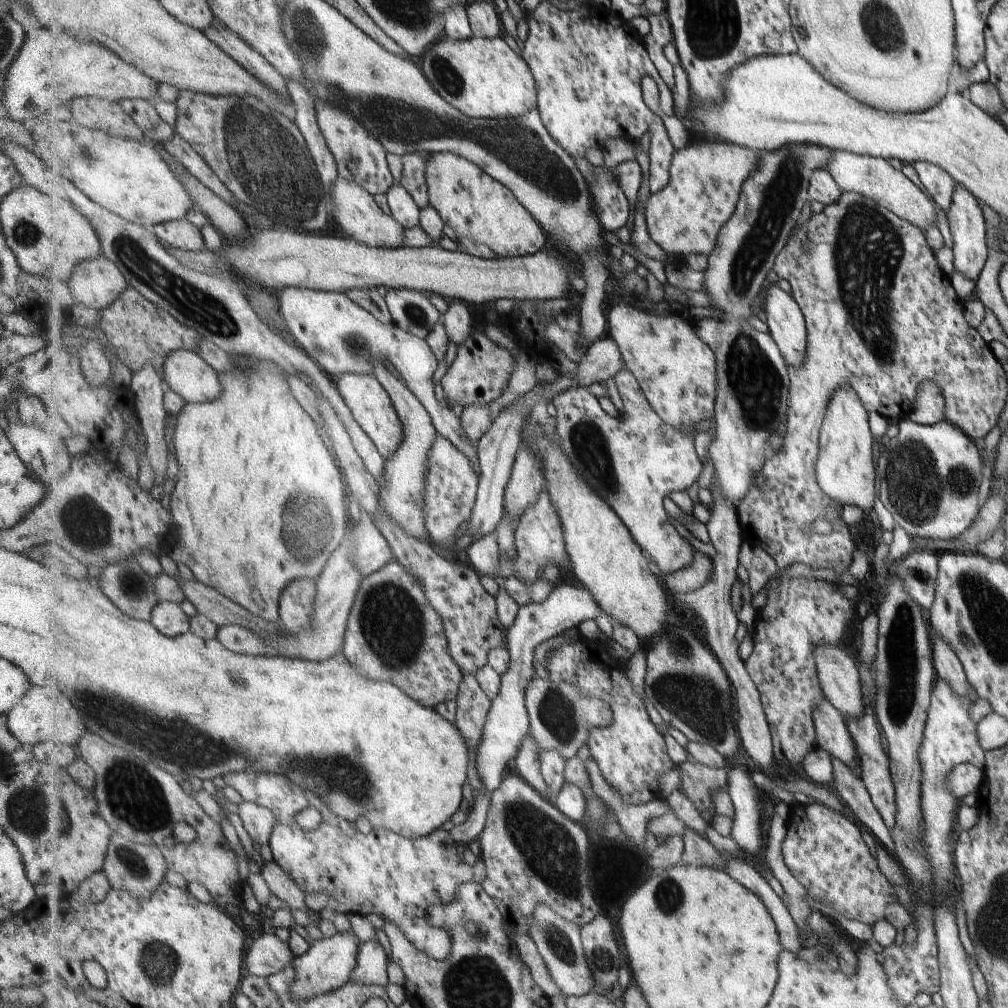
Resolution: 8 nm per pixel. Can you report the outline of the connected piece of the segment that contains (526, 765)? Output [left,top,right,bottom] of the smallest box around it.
[515,735,549,796]

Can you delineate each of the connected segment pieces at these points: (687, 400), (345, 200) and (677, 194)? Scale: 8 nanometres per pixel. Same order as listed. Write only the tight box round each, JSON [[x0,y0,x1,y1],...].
[[607,302,718,434],[330,176,404,247],[645,139,761,263]]

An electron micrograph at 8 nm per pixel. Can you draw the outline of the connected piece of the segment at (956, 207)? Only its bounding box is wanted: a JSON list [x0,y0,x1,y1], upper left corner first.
[945,183,988,281]

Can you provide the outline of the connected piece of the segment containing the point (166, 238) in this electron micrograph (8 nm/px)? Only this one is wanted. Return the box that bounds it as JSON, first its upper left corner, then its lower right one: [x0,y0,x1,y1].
[153,217,205,252]

